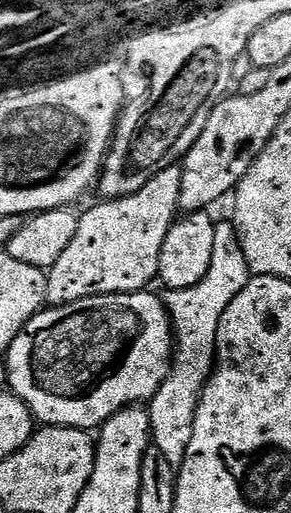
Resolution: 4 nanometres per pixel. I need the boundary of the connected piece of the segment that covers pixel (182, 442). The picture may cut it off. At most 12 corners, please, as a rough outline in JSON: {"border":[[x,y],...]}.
{"border":[[217,222],[199,285],[166,291],[175,348],[148,401],[176,469],[214,370],[220,319],[252,278],[233,222]]}

